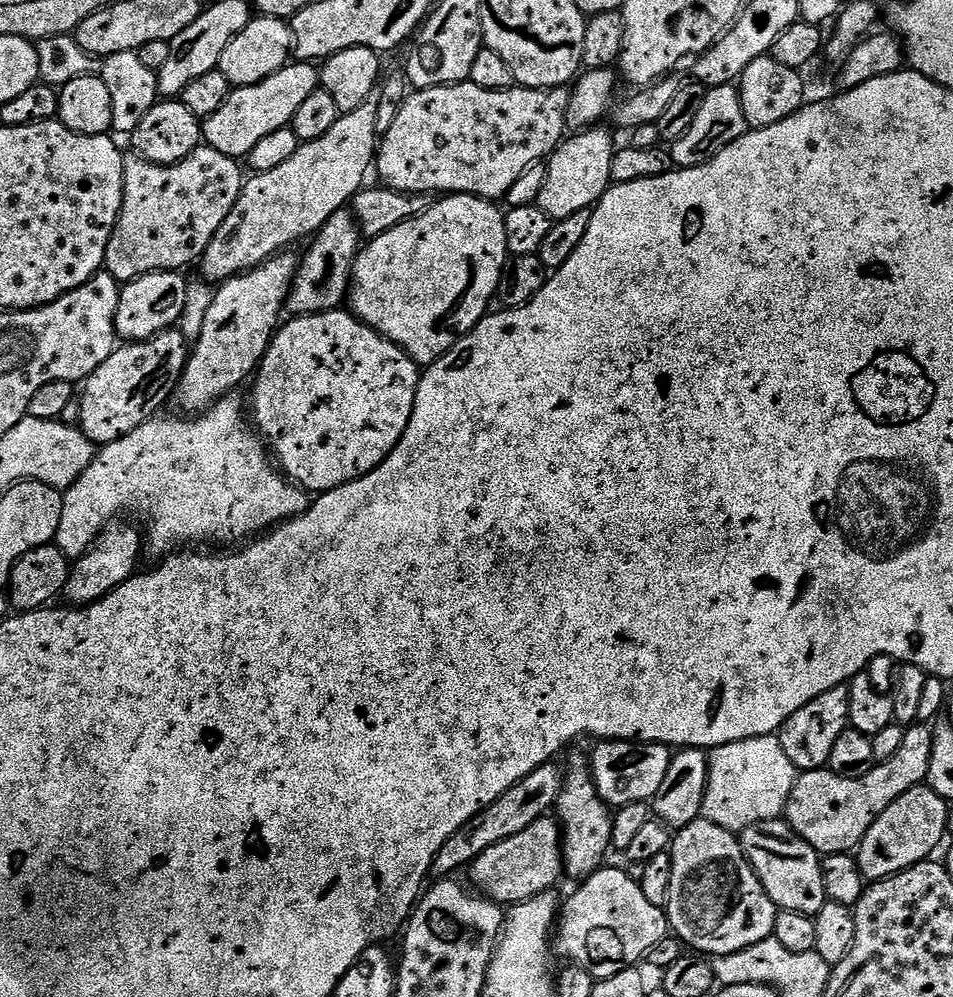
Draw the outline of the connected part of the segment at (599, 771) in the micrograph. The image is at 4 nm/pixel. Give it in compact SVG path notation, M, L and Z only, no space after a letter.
M602 740L590 752L592 781L609 808L625 808L631 804L648 804L656 799L662 782L670 771L674 752L666 744L647 744L637 740Z

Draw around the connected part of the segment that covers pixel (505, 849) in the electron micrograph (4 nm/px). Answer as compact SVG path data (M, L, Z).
M551 815L538 818L538 822L526 826L522 834L514 834L514 838L498 842L498 846L490 846L490 850L482 850L480 857L471 864L471 872L471 887L501 906L520 904L543 892L553 891L560 876L565 875L561 825Z

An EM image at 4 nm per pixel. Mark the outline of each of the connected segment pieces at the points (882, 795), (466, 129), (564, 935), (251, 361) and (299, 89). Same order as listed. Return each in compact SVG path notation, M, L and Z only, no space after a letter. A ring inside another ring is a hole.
M912 726L905 731L902 746L888 760L881 760L876 767L862 778L846 778L830 770L819 772L800 772L796 785L788 799L786 824L795 835L801 836L810 847L823 854L833 856L839 852L851 853L860 847L860 839L870 830L872 823L902 794L912 788L921 787L927 778L927 767L930 766L932 730L928 726Z
M470 82L463 84L447 84L446 86L442 86L441 88L422 88L416 91L413 91L411 95L407 97L404 101L404 105L398 110L398 118L394 118L394 126L390 126L390 130L386 130L386 134L379 141L378 151L376 154L376 159L374 161L374 172L380 175L379 183L383 185L385 188L389 188L390 190L394 190L395 192L411 192L413 194L463 194L465 196L481 196L483 200L491 200L493 202L499 201L500 199L507 197L508 191L510 190L510 186L514 186L514 182L518 182L518 174L522 174L522 170L526 170L532 164L539 164L545 158L552 155L553 152L556 151L557 148L560 147L562 141L565 139L566 131L564 132L564 128L566 129L566 125L568 124L568 101L570 99L570 92L567 87L562 88L521 88L519 86L514 88L507 88L506 90L502 90L499 92L498 90L482 90L482 86L474 86Z
M601 866L596 873L579 885L580 888L569 900L565 899L562 904L562 911L558 916L558 927L554 932L554 948L567 959L585 968L597 980L614 978L627 968L635 968L647 957L650 949L658 946L664 937L669 935L668 917L664 908L654 906L654 902L646 899L642 894L640 884L630 878L627 871L621 868L608 868Z
M285 250L249 272L230 277L215 289L210 310L202 318L202 330L191 345L188 364L176 386L177 413L192 418L207 412L217 400L229 395L247 376L249 379L255 373L281 323L280 311L283 313L288 303L297 263L297 253Z
M289 62L282 70L254 86L233 87L222 107L215 114L203 117L203 143L221 154L245 158L263 140L270 139L283 128L285 131L291 125L298 106L302 106L302 101L319 87L320 74L317 65L312 62Z

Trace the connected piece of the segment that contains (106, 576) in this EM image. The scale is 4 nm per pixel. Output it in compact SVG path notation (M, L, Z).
M109 522L104 525L104 531L92 542L91 548L81 556L75 557L69 567L66 586L62 596L69 605L87 606L106 598L122 582L126 582L137 571L136 563L140 560L140 544L142 548L142 532L139 527L124 522Z

